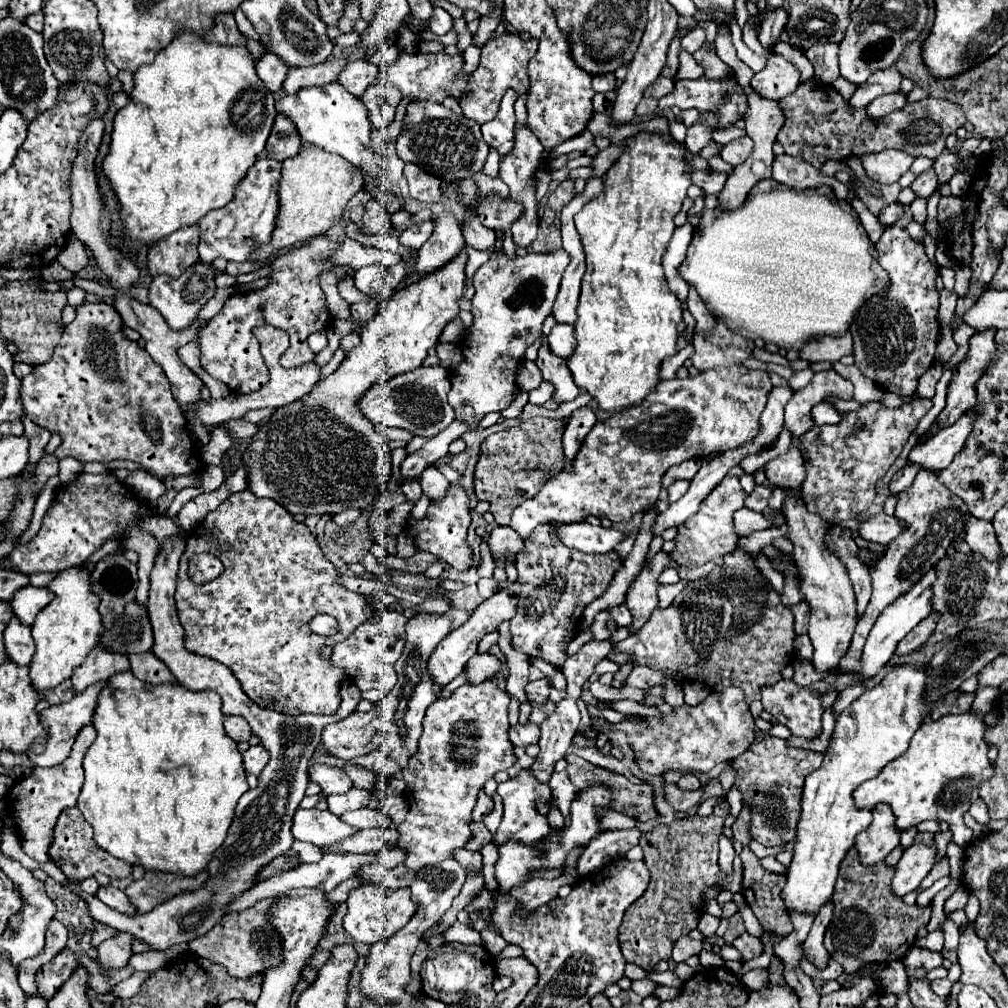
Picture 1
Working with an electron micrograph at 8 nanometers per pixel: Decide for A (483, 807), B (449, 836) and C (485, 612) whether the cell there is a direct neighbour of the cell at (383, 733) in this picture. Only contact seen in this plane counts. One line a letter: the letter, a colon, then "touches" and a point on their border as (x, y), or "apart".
A: apart
B: touches (420, 735)
C: touches (428, 661)

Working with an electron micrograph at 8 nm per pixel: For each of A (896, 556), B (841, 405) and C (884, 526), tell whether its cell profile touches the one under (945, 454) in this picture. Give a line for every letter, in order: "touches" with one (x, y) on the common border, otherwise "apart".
A: touches (928, 470)
B: apart
C: apart

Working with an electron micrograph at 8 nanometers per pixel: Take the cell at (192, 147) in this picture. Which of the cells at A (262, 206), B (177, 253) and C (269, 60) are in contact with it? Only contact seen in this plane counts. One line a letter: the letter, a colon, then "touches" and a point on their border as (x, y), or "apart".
A: touches (233, 194)
B: touches (172, 233)
C: touches (261, 79)

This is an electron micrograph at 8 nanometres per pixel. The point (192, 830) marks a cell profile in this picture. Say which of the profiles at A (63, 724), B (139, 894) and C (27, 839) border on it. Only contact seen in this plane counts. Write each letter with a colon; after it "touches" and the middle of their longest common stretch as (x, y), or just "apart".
A: touches (96, 703)
B: touches (176, 872)
C: touches (82, 763)

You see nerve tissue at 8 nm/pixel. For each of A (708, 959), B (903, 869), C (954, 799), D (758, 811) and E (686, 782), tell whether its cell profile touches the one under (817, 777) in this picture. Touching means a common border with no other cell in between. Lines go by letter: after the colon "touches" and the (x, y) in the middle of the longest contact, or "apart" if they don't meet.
A: apart
B: apart
C: touches (881, 769)
D: touches (802, 793)
E: apart

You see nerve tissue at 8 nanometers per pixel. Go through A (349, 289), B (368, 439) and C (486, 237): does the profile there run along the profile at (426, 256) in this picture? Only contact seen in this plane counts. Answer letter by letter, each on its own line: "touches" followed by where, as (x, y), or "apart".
A: apart
B: touches (443, 265)
C: touches (462, 235)

